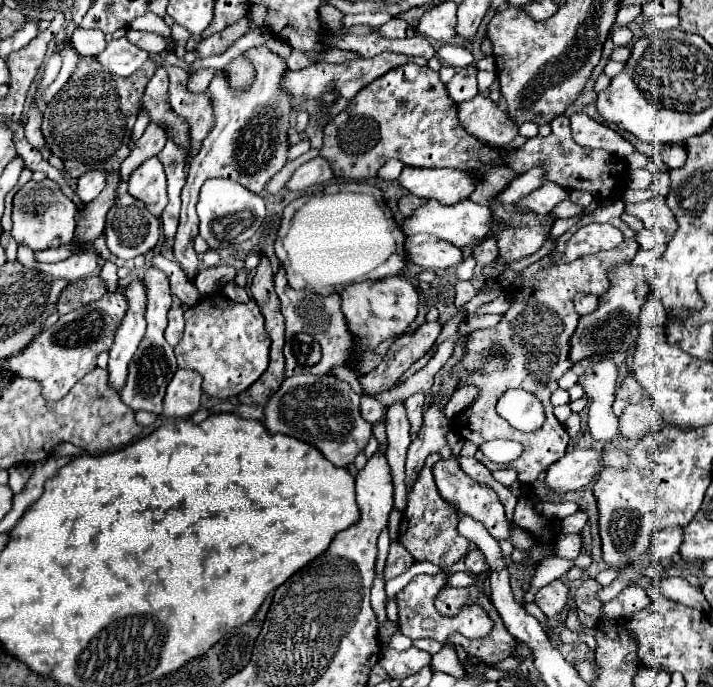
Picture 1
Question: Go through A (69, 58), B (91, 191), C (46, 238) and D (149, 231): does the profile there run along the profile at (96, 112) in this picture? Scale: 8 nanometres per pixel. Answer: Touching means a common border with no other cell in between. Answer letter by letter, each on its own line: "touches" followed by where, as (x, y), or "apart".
A: touches (67, 80)
B: touches (104, 186)
C: touches (75, 225)
D: touches (106, 215)

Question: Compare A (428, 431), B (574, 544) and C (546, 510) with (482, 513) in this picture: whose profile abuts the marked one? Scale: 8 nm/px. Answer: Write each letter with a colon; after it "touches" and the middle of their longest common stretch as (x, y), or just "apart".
A: touches (449, 447)
B: apart
C: apart

